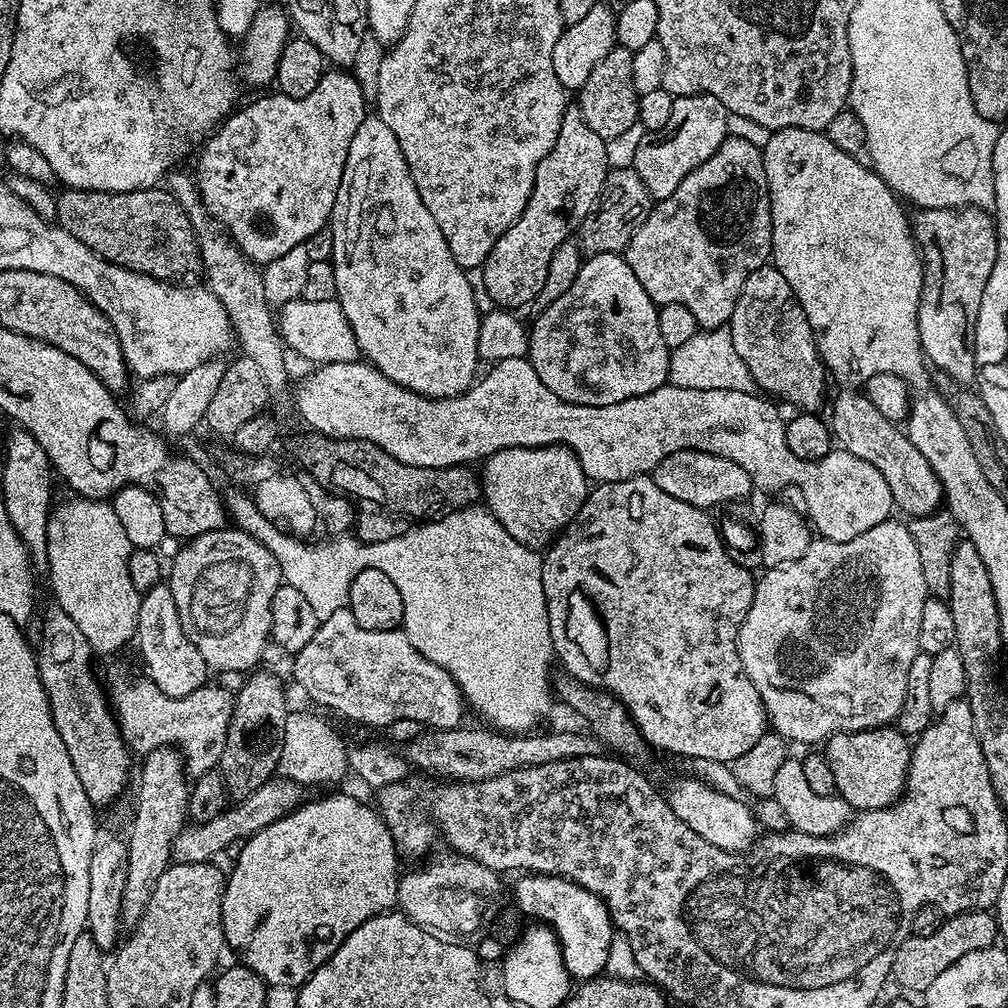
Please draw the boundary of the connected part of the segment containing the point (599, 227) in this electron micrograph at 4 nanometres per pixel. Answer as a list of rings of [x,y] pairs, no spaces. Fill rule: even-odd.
[[[633,168],[611,169],[600,191],[598,207],[580,223],[578,243],[581,249],[593,256],[607,252],[623,253],[630,238],[634,238],[634,230],[638,230],[638,226],[652,211],[653,203],[652,195]]]

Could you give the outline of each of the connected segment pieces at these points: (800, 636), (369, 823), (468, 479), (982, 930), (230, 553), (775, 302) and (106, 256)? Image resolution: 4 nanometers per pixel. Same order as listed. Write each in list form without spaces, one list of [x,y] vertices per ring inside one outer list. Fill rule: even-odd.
[[[896,518],[884,520],[878,526],[850,538],[850,542],[834,542],[823,538],[813,539],[812,544],[802,554],[802,558],[785,564],[774,564],[768,573],[757,579],[754,590],[754,602],[740,624],[736,634],[736,652],[742,658],[742,666],[754,682],[754,690],[762,698],[768,712],[771,731],[776,732],[789,742],[797,740],[800,744],[816,744],[827,741],[828,737],[838,732],[861,732],[867,728],[882,728],[891,725],[902,710],[902,697],[906,694],[906,677],[914,658],[921,652],[918,646],[918,629],[922,618],[922,606],[930,599],[926,578],[922,570],[922,558],[918,558],[918,546],[910,534],[908,524],[899,524]]]
[[[344,792],[310,800],[243,841],[244,849],[226,876],[222,922],[227,947],[240,955],[239,963],[254,970],[269,986],[299,989],[358,926],[397,907],[402,860],[379,811]]]
[[[305,431],[305,436],[296,440],[296,460],[303,471],[309,472],[317,482],[335,496],[345,496],[356,513],[354,535],[362,544],[386,542],[386,538],[398,538],[411,528],[429,520],[435,520],[441,514],[447,514],[458,508],[473,507],[481,499],[481,481],[471,467],[427,468],[426,466],[406,466],[398,462],[373,444],[364,440],[343,440],[333,436],[324,436],[320,432]]]
[[[991,911],[960,912],[957,916],[949,916],[938,930],[934,930],[934,934],[911,935],[906,938],[906,942],[902,942],[902,946],[898,946],[892,963],[891,979],[897,980],[908,992],[923,994],[930,982],[934,982],[934,978],[938,978],[938,974],[946,970],[946,966],[954,966],[954,962],[958,962],[958,958],[965,954],[970,954],[970,950],[993,947],[997,940],[998,925]]]
[[[225,526],[201,536],[194,536],[183,547],[184,549],[172,560],[172,577],[167,577],[166,583],[172,591],[174,606],[178,606],[178,618],[182,618],[182,630],[186,634],[186,638],[190,638],[190,642],[194,642],[194,646],[198,646],[198,654],[202,654],[202,658],[206,658],[209,669],[215,670],[217,673],[224,671],[251,673],[259,665],[256,663],[263,658],[264,647],[269,647],[270,644],[272,634],[272,599],[282,583],[278,558],[274,558],[274,554],[270,554],[270,550],[266,550],[266,546],[262,546],[262,542],[258,542],[250,534],[241,532],[235,526]]]
[[[771,263],[763,264],[761,268],[754,270],[754,274],[750,274],[750,278],[746,278],[746,282],[742,286],[742,294],[738,294],[738,302],[734,306],[734,314],[730,321],[730,331],[734,338],[734,350],[738,350],[738,355],[742,358],[742,362],[746,362],[746,370],[750,370],[752,383],[761,393],[767,394],[777,401],[785,400],[786,403],[793,404],[796,410],[803,410],[811,413],[817,411],[816,407],[824,400],[824,376],[826,380],[824,361],[820,358],[820,351],[816,349],[816,339],[810,330],[810,322],[806,322],[806,314],[802,310],[802,306],[798,302],[794,290],[790,286],[790,282],[786,282],[786,278],[782,278],[782,274],[778,274],[778,270],[772,267]]]
[[[163,187],[143,188],[133,192],[99,192],[98,190],[82,190],[81,188],[63,189],[64,193],[57,195],[55,223],[59,224],[78,242],[90,246],[104,260],[153,276],[155,280],[169,282],[183,281],[183,276],[188,276],[192,271],[201,267],[200,246],[196,239],[194,226],[187,216],[186,210]]]

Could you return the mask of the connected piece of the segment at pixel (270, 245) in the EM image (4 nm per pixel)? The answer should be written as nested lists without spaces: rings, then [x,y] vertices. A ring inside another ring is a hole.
[[[325,71],[318,86],[314,86],[313,92],[306,94],[306,98],[279,94],[260,96],[253,104],[233,111],[203,141],[204,149],[194,171],[200,200],[212,220],[231,237],[246,259],[257,266],[265,266],[299,244],[307,245],[308,239],[318,235],[323,228],[325,231],[332,219],[347,151],[366,115],[364,92],[348,72],[351,71]]]

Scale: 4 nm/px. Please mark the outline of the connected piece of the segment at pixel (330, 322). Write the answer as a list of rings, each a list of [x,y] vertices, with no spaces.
[[[299,298],[283,304],[279,312],[278,331],[289,353],[297,352],[302,359],[309,360],[312,366],[354,364],[361,359],[358,338],[354,338],[354,330],[350,322],[346,322],[346,314],[342,314],[342,306],[335,298],[326,302],[310,302]]]

